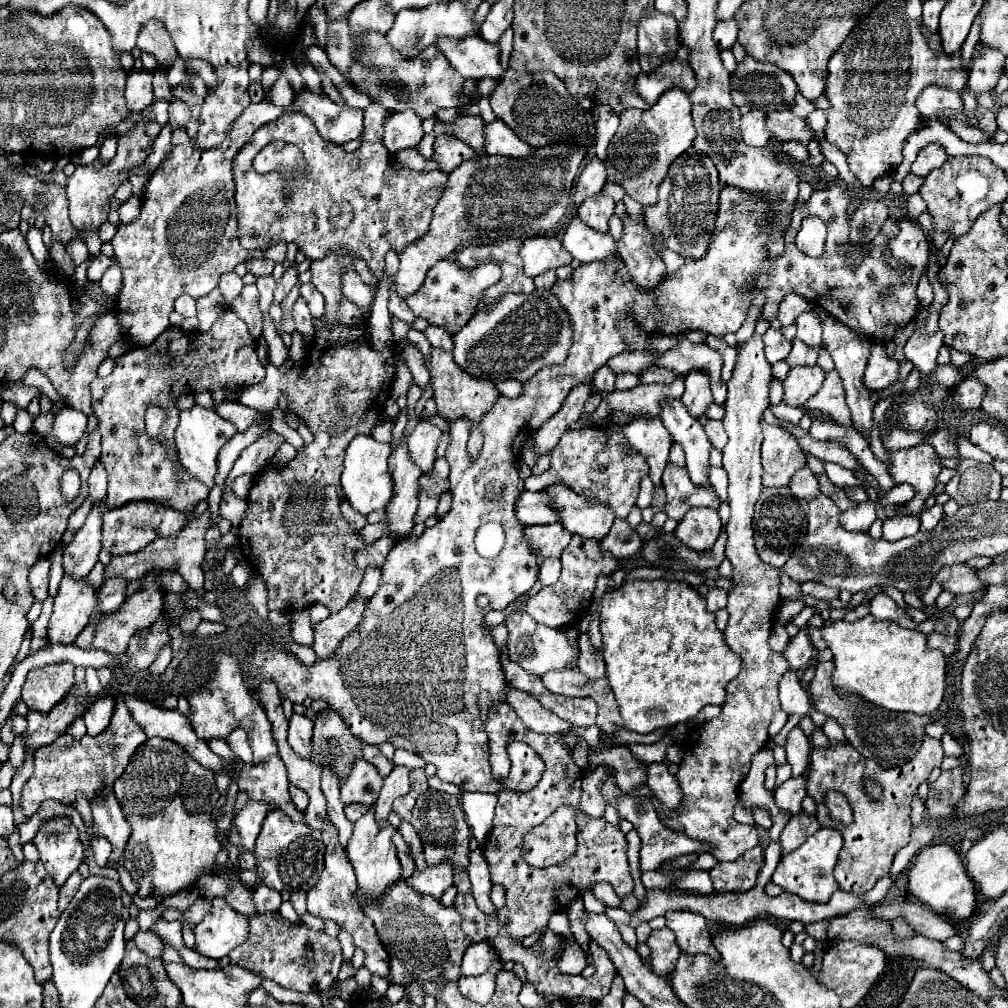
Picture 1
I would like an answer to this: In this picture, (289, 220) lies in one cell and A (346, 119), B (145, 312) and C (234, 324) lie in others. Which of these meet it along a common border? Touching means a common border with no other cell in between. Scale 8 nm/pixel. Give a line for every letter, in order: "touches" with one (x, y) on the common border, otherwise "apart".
A: touches (317, 129)
B: touches (234, 187)
C: apart

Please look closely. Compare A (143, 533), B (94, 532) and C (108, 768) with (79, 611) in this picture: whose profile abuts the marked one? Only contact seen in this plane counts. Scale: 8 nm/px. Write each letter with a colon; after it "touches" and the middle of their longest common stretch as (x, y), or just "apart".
A: apart
B: touches (72, 577)
C: apart

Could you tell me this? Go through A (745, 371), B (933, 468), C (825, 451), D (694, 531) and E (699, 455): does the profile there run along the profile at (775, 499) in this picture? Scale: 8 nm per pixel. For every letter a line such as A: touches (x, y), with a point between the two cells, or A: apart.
A: touches (754, 536)
B: apart
C: apart
D: apart
E: apart

